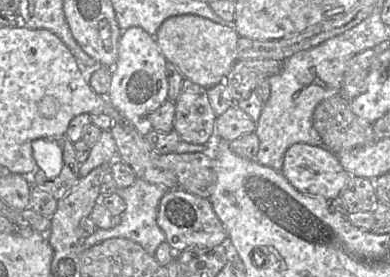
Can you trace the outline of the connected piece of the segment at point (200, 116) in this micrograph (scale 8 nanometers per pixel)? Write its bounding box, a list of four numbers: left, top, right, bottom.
[174,78,218,144]

